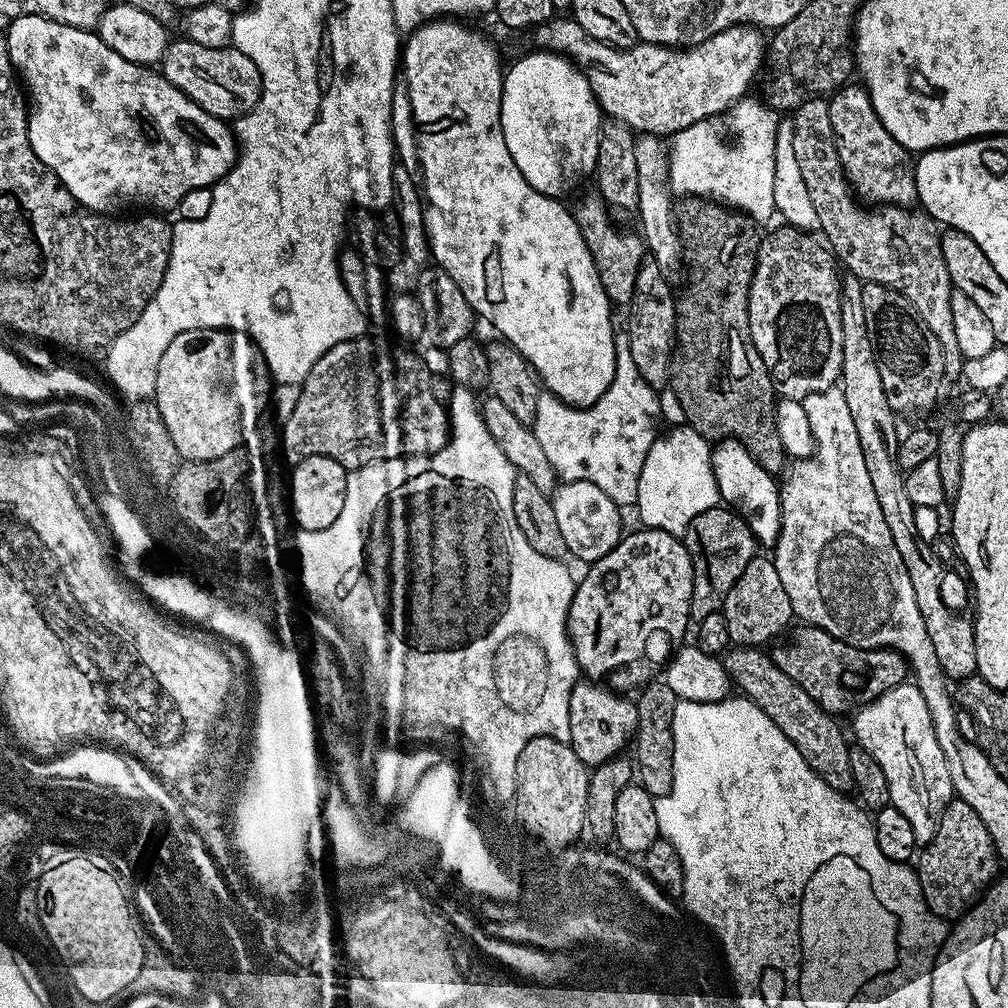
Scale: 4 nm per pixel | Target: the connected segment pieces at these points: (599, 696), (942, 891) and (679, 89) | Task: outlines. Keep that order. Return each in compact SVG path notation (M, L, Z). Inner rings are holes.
M578 682L570 696L570 738L574 754L582 758L589 769L601 767L619 757L624 747L636 735L638 710L631 699L623 700L623 695L600 682Z
M959 798L949 800L942 810L934 838L919 853L919 860L920 865L915 865L914 871L920 879L920 889L926 906L933 916L939 916L945 922L959 921L992 887L1001 871L999 868L1002 868L995 842L985 823L966 801Z
M571 18L548 20L538 25L531 36L537 49L558 52L575 64L576 69L588 80L590 90L605 117L626 122L626 126L630 126L637 134L661 138L671 138L676 132L694 126L694 122L710 120L727 112L732 105L749 95L748 87L752 79L759 74L760 67L766 64L765 33L751 26L727 28L714 34L714 38L706 38L706 42L687 50L643 42L626 49L614 48L607 40L590 38L590 34L586 34L586 30L582 30L582 26L578 26L578 22Z

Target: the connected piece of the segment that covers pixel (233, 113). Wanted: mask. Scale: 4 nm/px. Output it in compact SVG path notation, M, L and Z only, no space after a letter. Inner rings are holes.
M183 38L173 39L164 52L162 74L173 86L182 90L182 94L186 94L198 106L202 106L202 110L206 110L206 114L214 114L225 122L232 122L236 117L246 115L264 93L258 66L254 66L254 62L250 62L250 58L246 58L246 54L242 54L233 47L211 48L210 46L198 46L198 42L190 42Z

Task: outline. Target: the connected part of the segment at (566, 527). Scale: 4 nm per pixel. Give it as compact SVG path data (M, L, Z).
M569 480L561 483L551 493L554 515L558 518L558 527L562 530L562 538L566 538L569 553L580 560L591 562L600 560L622 539L620 532L621 509L594 482L578 482Z

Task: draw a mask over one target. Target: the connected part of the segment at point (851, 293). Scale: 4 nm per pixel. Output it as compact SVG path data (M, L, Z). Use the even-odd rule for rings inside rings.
M848 274L840 281L840 313L842 314L842 370L840 371L839 387L846 398L846 406L850 409L850 418L854 418L854 430L858 430L858 446L862 446L862 458L866 458L866 474L870 474L870 486L874 486L874 498L878 498L878 510L886 520L887 529L902 556L906 570L909 572L910 584L914 588L914 602L918 602L918 610L922 613L922 622L926 622L926 634L930 634L930 642L934 646L934 654L938 654L938 666L942 666L949 681L959 682L977 675L976 663L976 630L971 619L959 616L950 605L944 601L944 592L940 587L944 584L946 565L938 562L931 543L923 541L918 536L917 523L914 522L916 507L910 502L904 489L905 473L896 455L900 449L901 433L896 433L897 413L892 411L886 386L882 386L882 374L878 374L878 362L874 354L874 346L870 338L870 330L866 330L866 310L862 306L862 290L865 281L857 276Z

